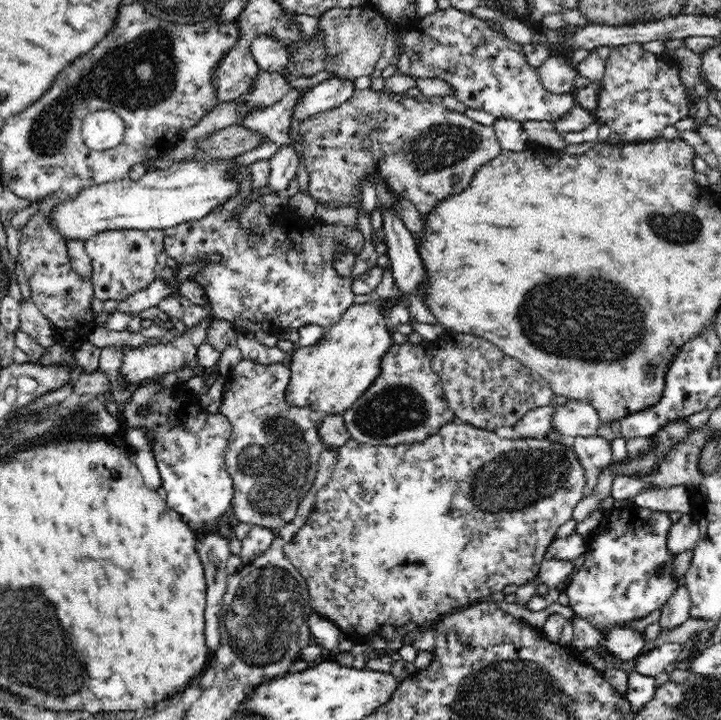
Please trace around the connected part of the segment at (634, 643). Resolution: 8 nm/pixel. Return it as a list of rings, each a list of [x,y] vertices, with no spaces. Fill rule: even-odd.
[[[623,626],[613,628],[604,635],[604,638],[603,646],[606,647],[606,652],[620,660],[632,660],[638,657],[646,643],[644,634]]]

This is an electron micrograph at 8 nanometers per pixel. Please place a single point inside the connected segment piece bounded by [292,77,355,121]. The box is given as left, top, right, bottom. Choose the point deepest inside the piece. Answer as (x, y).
(330, 93)

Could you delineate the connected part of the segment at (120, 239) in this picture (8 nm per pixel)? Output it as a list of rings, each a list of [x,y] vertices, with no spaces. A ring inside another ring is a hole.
[[[162,229],[148,230],[105,230],[84,241],[84,246],[92,259],[93,296],[100,301],[122,301],[136,292],[148,288],[153,280],[160,277],[166,268],[168,255],[162,243]]]

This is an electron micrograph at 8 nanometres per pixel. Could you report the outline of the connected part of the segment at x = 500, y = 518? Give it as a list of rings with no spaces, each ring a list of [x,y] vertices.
[[[450,421],[436,434],[422,440],[422,443],[378,447],[350,439],[344,446],[335,449],[338,451],[336,468],[328,484],[316,494],[316,503],[306,524],[298,530],[292,542],[285,544],[284,552],[308,585],[312,610],[333,622],[354,644],[368,639],[385,624],[392,625],[396,631],[408,626],[408,623],[416,623],[419,627],[427,626],[442,616],[450,615],[460,608],[484,600],[494,592],[504,590],[505,586],[522,586],[527,582],[533,582],[545,562],[546,550],[549,550],[555,540],[556,532],[560,526],[572,520],[574,508],[585,497],[586,475],[576,451],[571,444],[550,441],[546,436],[502,439],[494,431]]]

